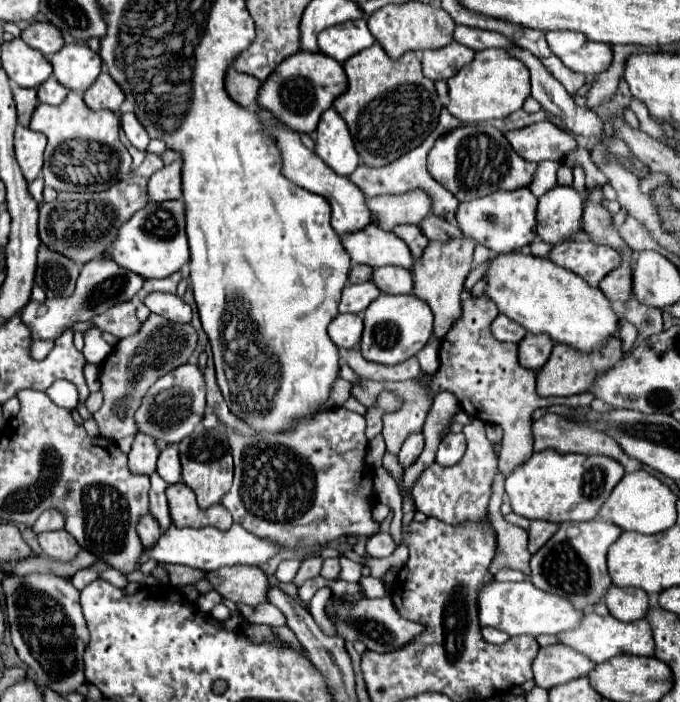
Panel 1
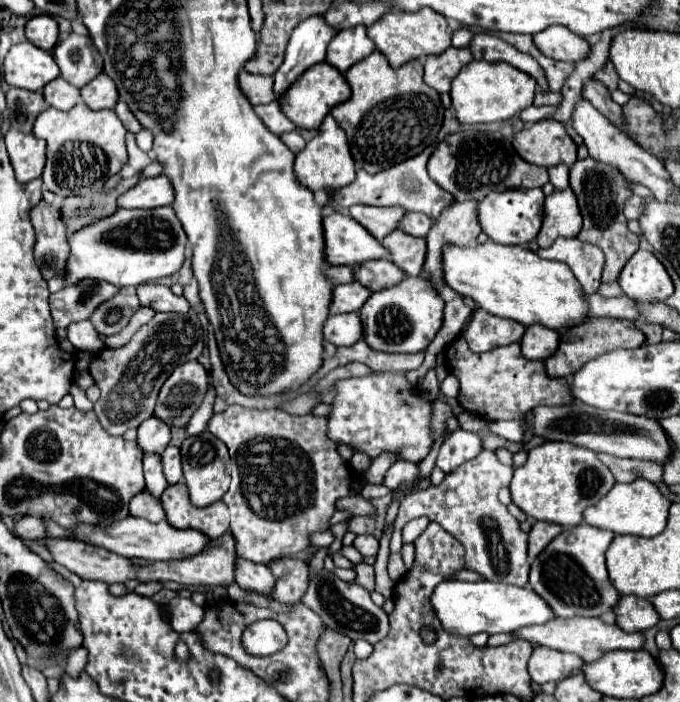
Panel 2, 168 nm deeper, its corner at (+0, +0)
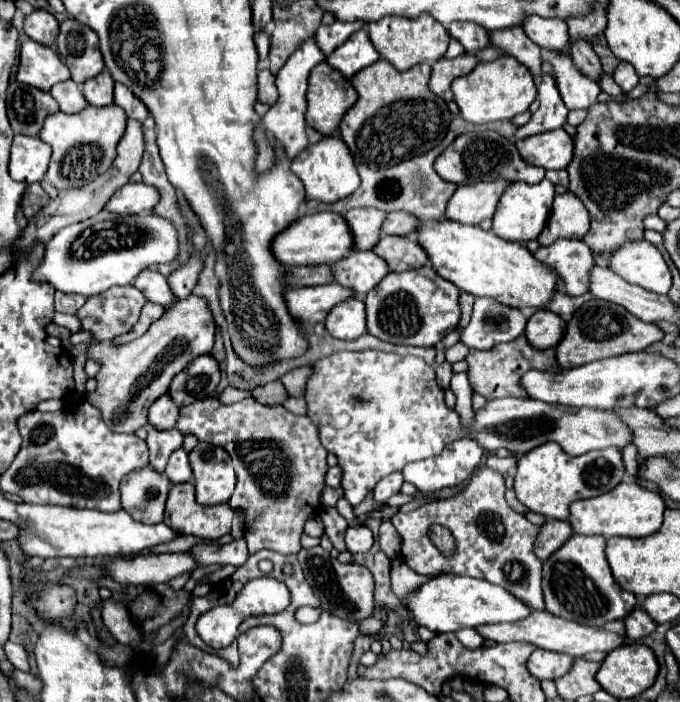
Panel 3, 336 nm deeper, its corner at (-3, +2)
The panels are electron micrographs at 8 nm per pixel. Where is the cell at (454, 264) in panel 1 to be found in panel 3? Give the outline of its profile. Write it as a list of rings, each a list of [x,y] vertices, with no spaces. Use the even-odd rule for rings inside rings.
[[[497,179],[495,183],[477,183],[477,185],[461,185],[447,205],[447,219],[459,223],[477,225],[479,221],[491,217],[499,203],[499,195],[505,191],[509,183],[505,179]]]

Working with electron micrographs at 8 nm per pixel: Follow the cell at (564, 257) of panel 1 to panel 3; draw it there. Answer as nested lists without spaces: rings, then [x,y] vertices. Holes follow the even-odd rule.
[[[557,239],[549,247],[539,247],[535,257],[553,269],[561,281],[565,295],[577,297],[587,293],[589,269],[595,265],[591,249],[577,239]]]

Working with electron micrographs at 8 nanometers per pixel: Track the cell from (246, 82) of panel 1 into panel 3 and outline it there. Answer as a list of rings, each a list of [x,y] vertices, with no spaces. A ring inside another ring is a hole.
[[[269,69],[257,73],[257,99],[267,105],[275,105],[279,99],[279,91],[275,87],[275,75]]]

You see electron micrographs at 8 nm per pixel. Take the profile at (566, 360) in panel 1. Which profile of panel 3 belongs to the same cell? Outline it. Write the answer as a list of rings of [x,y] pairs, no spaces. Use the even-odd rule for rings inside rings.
[[[601,299],[585,301],[567,323],[567,333],[563,341],[557,345],[557,361],[563,369],[579,367],[583,363],[591,363],[605,357],[615,357],[623,353],[635,353],[643,351],[653,343],[659,343],[663,339],[663,331],[655,323],[643,323],[639,317],[631,315],[629,311],[623,311],[623,307],[615,303],[607,303]]]

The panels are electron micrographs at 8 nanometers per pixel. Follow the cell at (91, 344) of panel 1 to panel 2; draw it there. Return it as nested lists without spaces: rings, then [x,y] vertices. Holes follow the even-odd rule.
[[[78,321],[72,323],[68,327],[68,341],[78,349],[78,351],[88,351],[88,353],[96,353],[100,351],[104,345],[104,341],[100,339],[100,335],[96,333],[94,325],[90,321]]]

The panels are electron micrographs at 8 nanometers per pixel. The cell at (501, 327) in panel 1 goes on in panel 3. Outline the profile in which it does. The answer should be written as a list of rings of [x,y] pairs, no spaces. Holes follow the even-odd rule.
[[[477,297],[469,325],[461,333],[461,343],[471,349],[491,349],[497,343],[513,341],[525,331],[527,317],[515,307],[503,307],[495,299]]]

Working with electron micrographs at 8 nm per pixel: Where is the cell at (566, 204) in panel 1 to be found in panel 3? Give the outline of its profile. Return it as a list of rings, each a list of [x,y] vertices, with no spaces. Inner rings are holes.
[[[555,195],[555,203],[551,209],[549,223],[537,237],[537,241],[545,247],[555,239],[583,239],[589,231],[589,215],[583,203],[571,195]]]

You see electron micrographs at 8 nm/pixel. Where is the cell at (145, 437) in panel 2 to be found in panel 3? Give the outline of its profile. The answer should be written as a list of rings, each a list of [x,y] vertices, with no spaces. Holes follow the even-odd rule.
[[[169,393],[161,395],[149,409],[149,423],[155,425],[157,429],[171,429],[177,423],[179,409],[175,407],[173,399]]]

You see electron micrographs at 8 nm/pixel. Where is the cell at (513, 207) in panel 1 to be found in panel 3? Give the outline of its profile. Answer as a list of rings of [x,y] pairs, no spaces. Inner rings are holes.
[[[543,179],[541,183],[535,183],[535,185],[511,183],[509,189],[499,199],[497,211],[493,215],[493,231],[505,241],[525,243],[525,241],[537,239],[547,223],[547,217],[549,217],[551,205],[553,205],[553,197],[555,197],[555,187],[547,179]]]

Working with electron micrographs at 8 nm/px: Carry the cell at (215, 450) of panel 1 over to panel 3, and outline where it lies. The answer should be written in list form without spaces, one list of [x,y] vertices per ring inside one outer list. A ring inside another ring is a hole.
[[[199,443],[189,453],[189,461],[195,475],[197,503],[199,505],[227,503],[233,495],[237,481],[227,451],[209,443]]]

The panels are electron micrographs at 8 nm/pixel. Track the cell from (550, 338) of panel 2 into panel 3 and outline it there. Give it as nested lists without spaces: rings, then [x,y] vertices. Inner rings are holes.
[[[539,309],[527,321],[525,337],[537,349],[557,347],[563,335],[565,335],[565,321],[553,311]]]

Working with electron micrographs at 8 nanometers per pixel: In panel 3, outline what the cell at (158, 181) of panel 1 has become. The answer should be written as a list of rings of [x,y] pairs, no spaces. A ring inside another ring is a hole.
[[[127,183],[111,195],[103,209],[117,215],[141,215],[143,211],[151,211],[157,201],[159,191],[155,187],[145,183]]]

